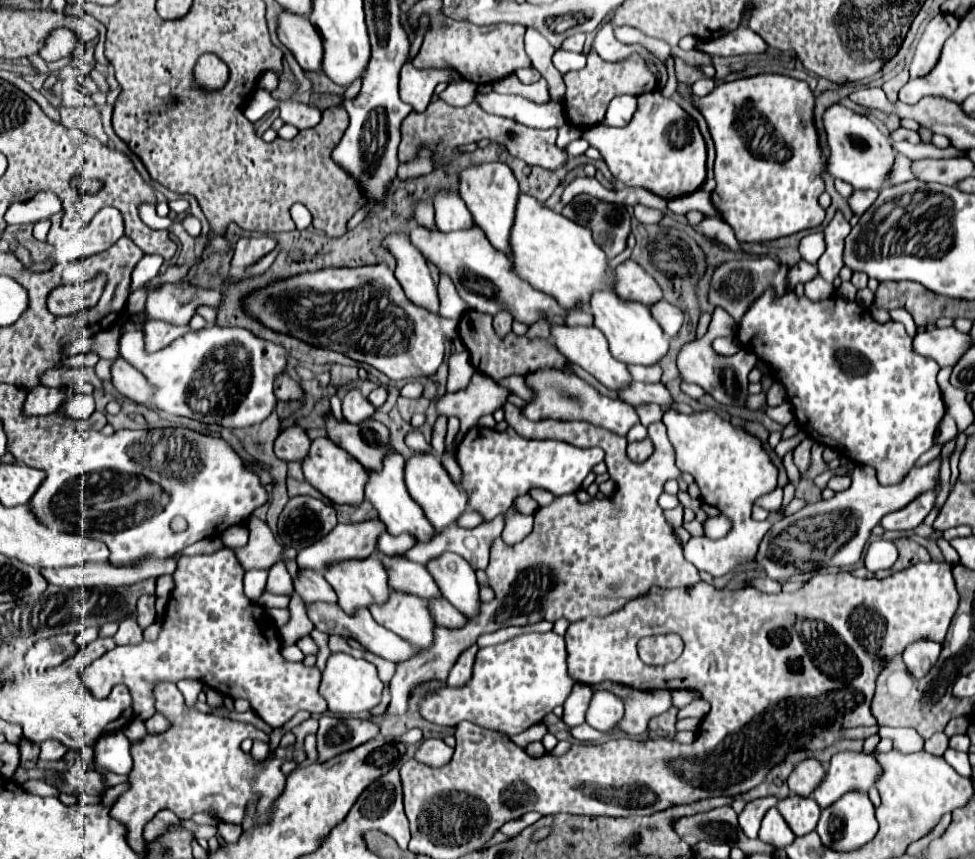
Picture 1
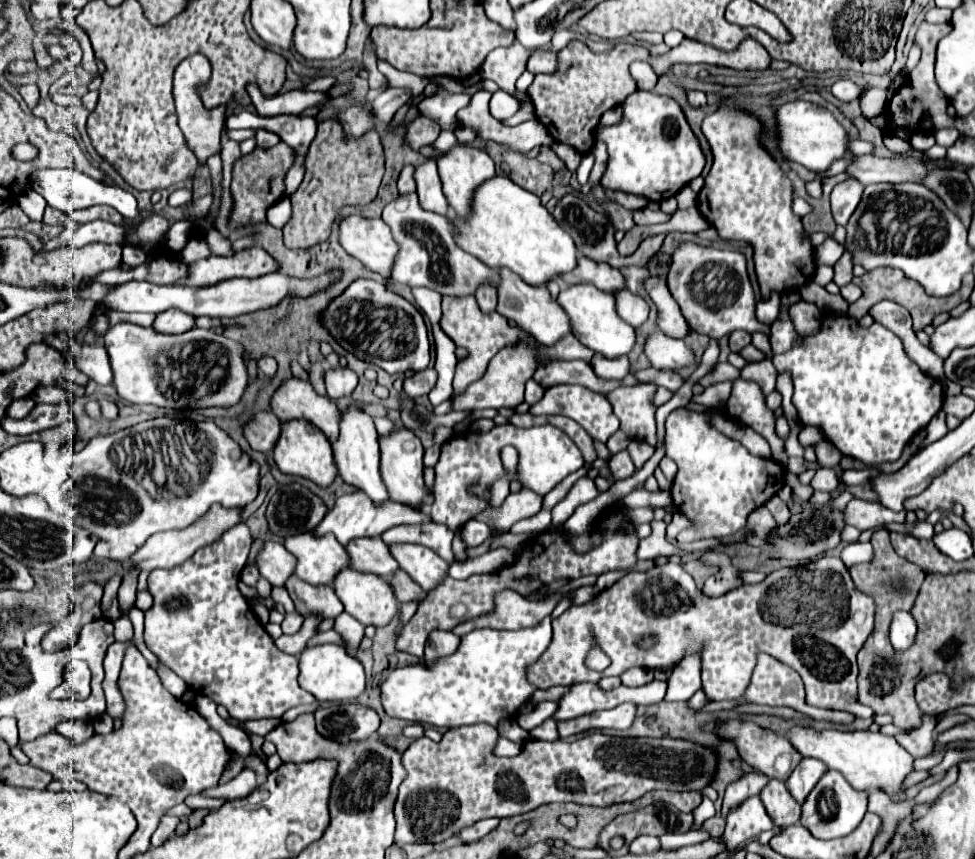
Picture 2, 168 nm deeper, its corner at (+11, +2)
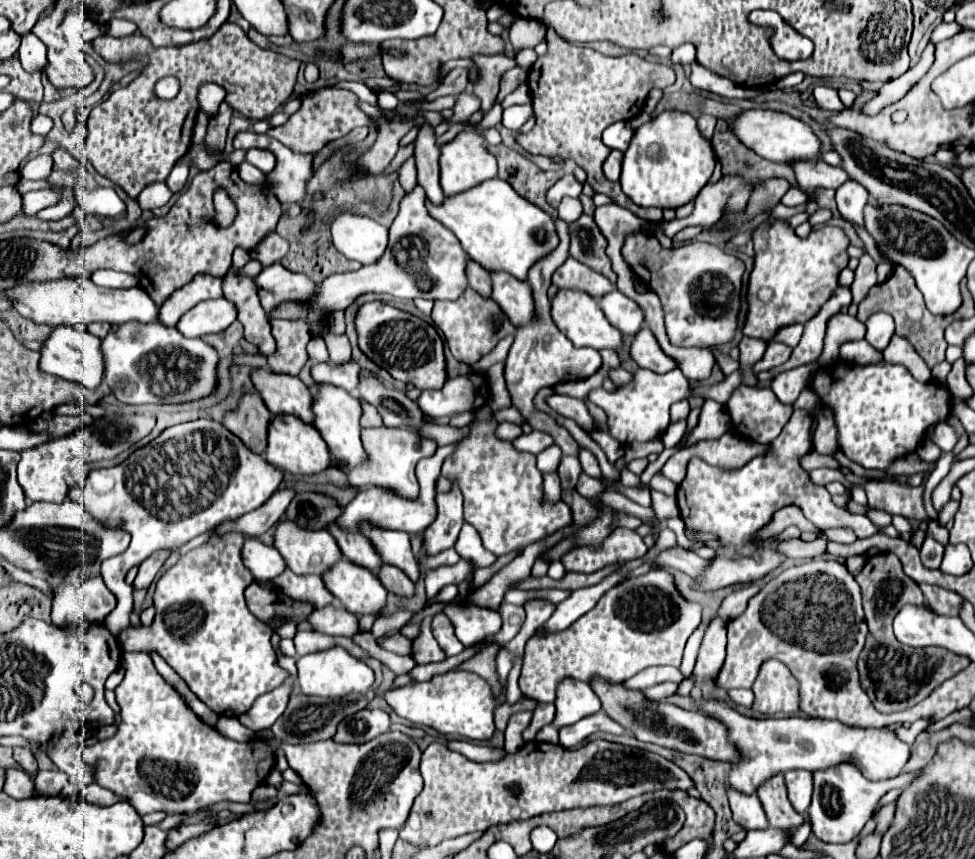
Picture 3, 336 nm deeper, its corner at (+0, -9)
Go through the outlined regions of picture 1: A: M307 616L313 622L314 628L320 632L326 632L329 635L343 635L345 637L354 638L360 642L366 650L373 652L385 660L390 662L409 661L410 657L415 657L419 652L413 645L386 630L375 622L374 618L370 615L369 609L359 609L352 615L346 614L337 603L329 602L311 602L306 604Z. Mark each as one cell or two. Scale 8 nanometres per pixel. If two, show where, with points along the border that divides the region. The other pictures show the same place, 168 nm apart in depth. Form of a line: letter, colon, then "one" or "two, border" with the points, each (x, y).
A: one

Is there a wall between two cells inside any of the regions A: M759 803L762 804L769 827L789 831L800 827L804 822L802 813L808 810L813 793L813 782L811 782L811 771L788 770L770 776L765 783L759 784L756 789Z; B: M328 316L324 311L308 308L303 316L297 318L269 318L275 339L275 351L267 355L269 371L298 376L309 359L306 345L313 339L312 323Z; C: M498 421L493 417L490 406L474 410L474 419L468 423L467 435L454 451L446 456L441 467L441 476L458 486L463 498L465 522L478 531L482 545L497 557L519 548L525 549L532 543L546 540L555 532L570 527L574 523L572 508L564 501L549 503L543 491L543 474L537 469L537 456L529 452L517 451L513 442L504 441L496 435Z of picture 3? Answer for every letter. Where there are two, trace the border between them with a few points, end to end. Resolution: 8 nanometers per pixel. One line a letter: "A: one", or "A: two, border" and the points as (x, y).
A: two, border (783, 772), (782, 777), (787, 798), (790, 805), (801, 815)
B: one
C: one

